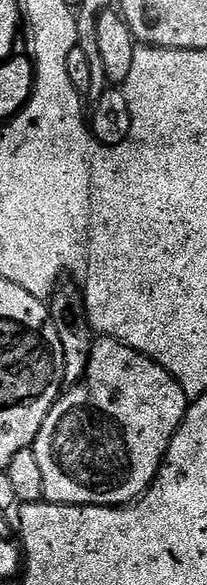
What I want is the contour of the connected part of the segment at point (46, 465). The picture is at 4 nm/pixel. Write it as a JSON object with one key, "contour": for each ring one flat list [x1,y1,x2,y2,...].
{"contour":[[97,338,92,344,92,351,89,353,89,361,83,379,69,386,57,399,48,416,42,421,40,432,34,444,38,465,42,469,44,499,50,503,69,503,72,507,119,507,139,499,156,480,156,475,160,472,161,465,164,464,170,441,179,429,189,406,188,394,182,389,182,385,178,385,178,381,174,381,174,377,170,373,166,373,166,369,162,369,162,365,158,365,152,359,147,359,142,353,130,349,126,344,119,343,116,339]]}

